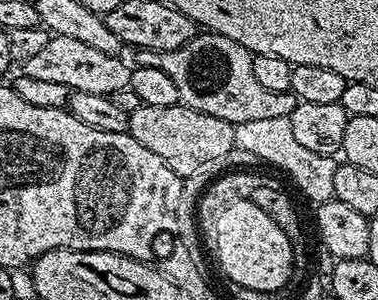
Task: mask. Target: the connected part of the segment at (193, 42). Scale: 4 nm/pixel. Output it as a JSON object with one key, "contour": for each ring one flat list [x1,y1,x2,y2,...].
{"contour":[[195,27,192,30,184,41,169,45,124,41,117,52,130,66,153,63,153,67,159,68,169,83,173,83,175,100,193,111,225,119,230,125,254,123,257,119,286,114,288,94,265,91,265,87,257,83,253,76,252,54,244,45,229,39,229,35,218,33,216,29]]}

